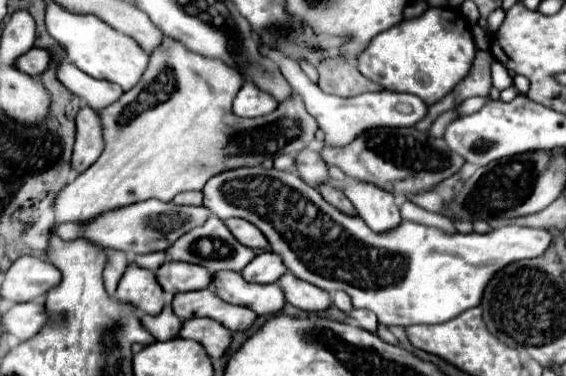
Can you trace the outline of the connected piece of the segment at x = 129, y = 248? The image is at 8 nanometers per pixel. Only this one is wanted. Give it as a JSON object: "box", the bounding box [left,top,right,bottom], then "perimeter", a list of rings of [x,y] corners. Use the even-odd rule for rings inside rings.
{"box":[49,199,211,255],"perimeter":[[[149,199],[143,203],[133,203],[127,207],[105,211],[87,223],[59,223],[59,225],[51,227],[49,233],[61,237],[63,241],[87,239],[87,241],[97,243],[97,245],[107,247],[107,249],[117,249],[117,251],[139,255],[139,253],[165,251],[183,233],[201,225],[209,217],[209,213],[211,211],[207,207],[179,207],[173,203],[161,203],[157,199]]]}

